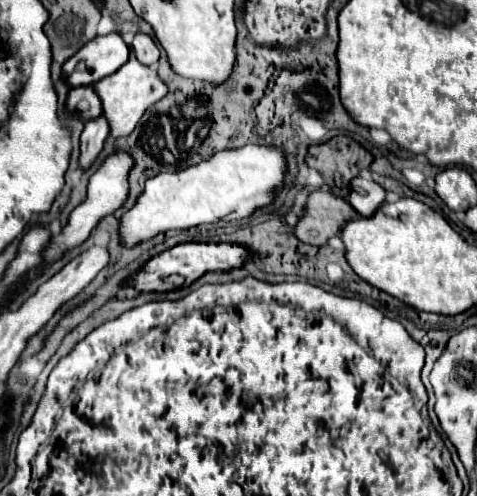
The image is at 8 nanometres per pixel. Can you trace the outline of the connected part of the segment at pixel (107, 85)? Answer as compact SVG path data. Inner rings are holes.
M130 56L130 60L114 74L98 80L94 88L102 100L104 116L110 122L110 136L128 136L136 128L142 114L150 106L154 106L154 102L166 96L166 84L158 78L158 72L150 66L142 66L142 62L138 62L136 56Z

